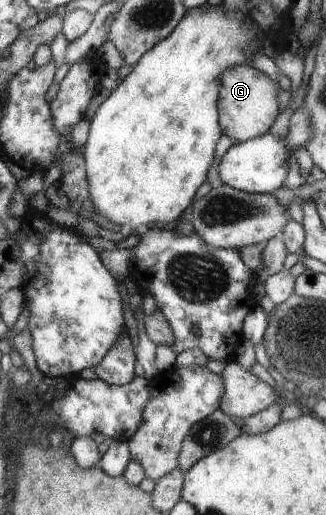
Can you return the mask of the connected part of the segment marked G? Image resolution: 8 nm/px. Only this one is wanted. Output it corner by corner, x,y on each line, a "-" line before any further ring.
234,65
218,75
218,119
221,120
222,135
226,135
230,140
243,142
268,132
268,127
278,115
278,106
276,87
266,75
252,69
252,66

